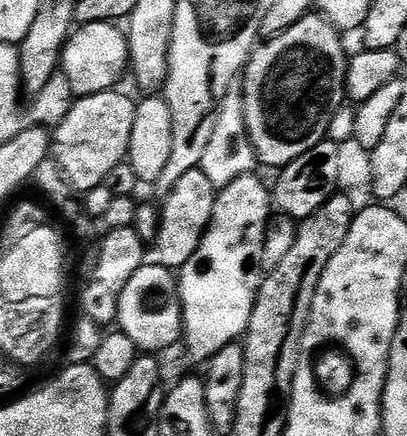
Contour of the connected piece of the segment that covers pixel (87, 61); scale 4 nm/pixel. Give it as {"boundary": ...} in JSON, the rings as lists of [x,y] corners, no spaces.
{"boundary":[[[86,23],[78,26],[65,44],[65,54],[61,57],[63,75],[69,78],[68,90],[74,96],[84,97],[100,91],[112,91],[121,78],[126,78],[130,70],[129,36],[120,26],[113,23]]]}

